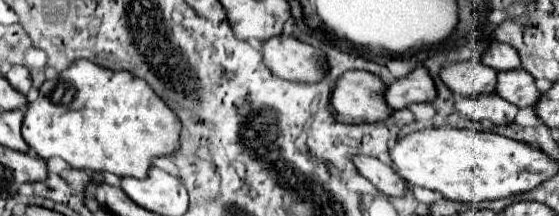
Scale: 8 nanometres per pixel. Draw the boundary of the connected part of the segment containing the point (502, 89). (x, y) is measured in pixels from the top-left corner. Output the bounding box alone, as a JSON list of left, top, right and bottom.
[496,68,540,108]

